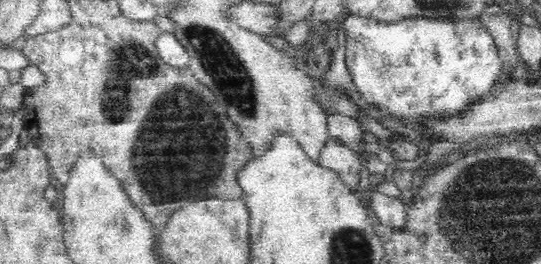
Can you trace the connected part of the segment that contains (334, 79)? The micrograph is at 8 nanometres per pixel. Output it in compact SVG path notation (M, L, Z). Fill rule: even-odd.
M339 28L336 34L342 34L344 44L338 43L338 46L331 46L333 52L331 56L331 65L330 69L321 77L322 83L330 83L332 87L346 88L350 96L354 99L358 99L360 98L359 92L355 87L352 75L345 63L346 33L344 33L344 28L342 30Z

